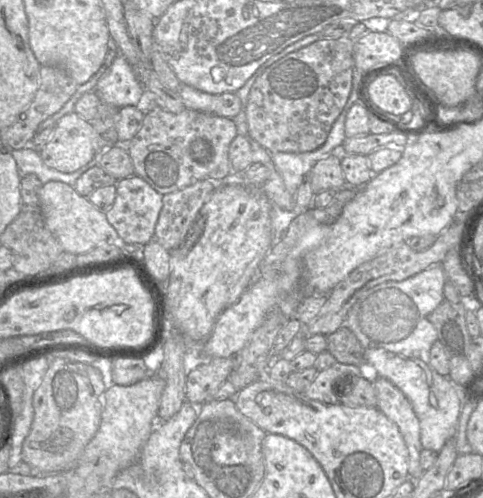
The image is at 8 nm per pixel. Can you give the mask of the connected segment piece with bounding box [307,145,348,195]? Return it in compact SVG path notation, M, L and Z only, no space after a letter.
M341 146L336 147L331 154L319 160L307 174L312 191L315 194L327 190L343 188L346 184L341 167L341 159L348 155Z

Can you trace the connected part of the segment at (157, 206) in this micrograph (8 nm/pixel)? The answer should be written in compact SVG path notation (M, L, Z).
M136 174L118 180L116 197L106 212L106 217L118 234L120 245L124 243L146 245L154 239L156 223L163 206L162 197L163 195Z

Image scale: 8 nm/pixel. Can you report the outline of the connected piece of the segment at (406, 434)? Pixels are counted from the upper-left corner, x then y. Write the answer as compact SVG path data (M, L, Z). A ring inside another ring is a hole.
M377 377L373 385L377 397L376 407L399 428L408 450L409 478L416 480L424 472L420 465L420 452L423 447L419 420L409 400L392 382Z

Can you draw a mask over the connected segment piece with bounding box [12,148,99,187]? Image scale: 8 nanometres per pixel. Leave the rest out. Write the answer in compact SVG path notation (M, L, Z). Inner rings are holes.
M32 148L13 150L20 177L35 174L44 185L49 181L60 181L70 186L75 185L77 179L87 170L99 165L99 155L96 155L89 163L73 173L62 173L45 165L39 153Z

